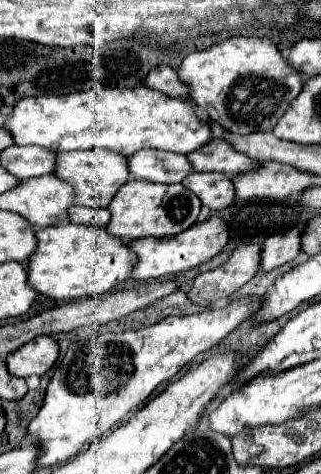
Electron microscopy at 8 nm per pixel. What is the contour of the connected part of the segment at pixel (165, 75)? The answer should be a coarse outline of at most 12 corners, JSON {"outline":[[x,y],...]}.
{"outline":[[171,66],[153,68],[147,86],[169,96],[189,98],[189,86],[181,84]]}

